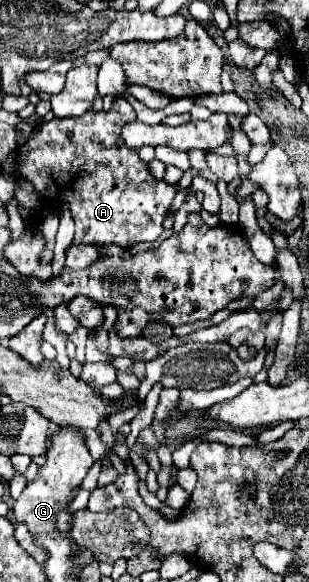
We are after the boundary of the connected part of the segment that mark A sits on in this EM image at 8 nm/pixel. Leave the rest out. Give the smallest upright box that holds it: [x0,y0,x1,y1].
[17,98,179,248]

